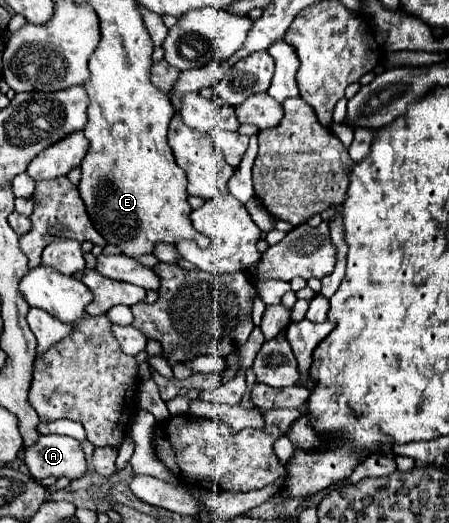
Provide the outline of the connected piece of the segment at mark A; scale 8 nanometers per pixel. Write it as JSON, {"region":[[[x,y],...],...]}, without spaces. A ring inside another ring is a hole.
{"region":[[[41,435],[33,447],[23,451],[23,461],[37,481],[43,477],[81,479],[87,473],[81,443],[65,435]]]}

